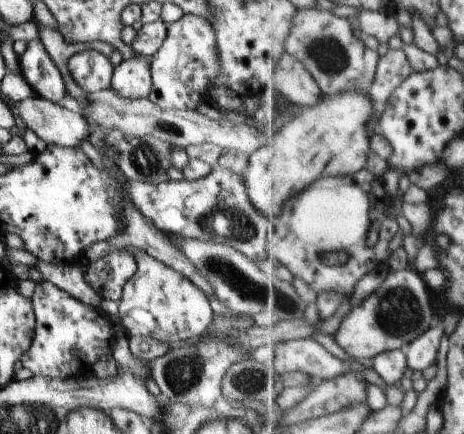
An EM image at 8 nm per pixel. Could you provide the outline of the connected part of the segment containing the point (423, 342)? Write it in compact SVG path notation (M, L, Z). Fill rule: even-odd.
M437 318L433 328L406 347L409 364L413 370L427 370L438 362L446 323Z

